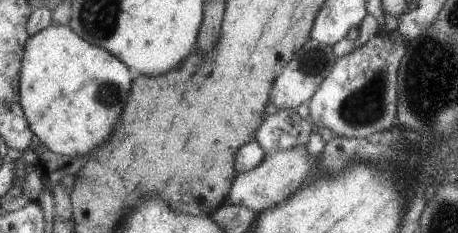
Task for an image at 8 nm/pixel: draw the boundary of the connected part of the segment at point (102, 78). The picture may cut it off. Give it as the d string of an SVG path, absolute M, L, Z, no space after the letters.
M50 24L47 28L28 36L19 69L18 103L31 132L51 152L70 157L89 154L111 136L127 96L131 92L135 74L111 53L79 38L69 25Z

